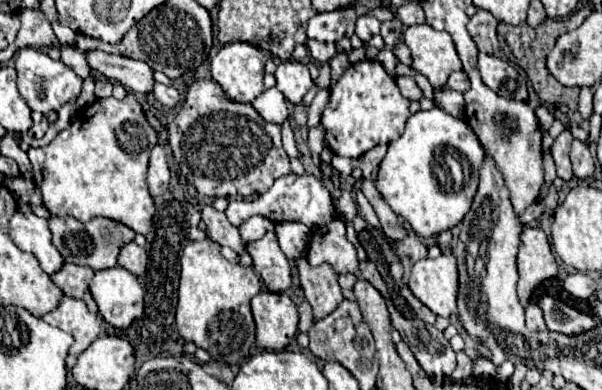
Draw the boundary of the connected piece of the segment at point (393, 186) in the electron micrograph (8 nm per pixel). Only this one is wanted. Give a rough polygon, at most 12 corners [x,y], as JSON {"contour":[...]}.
{"contour":[[440,107],[408,117],[376,189],[418,237],[470,211],[484,149]]}

